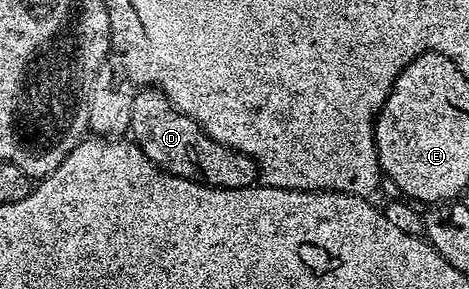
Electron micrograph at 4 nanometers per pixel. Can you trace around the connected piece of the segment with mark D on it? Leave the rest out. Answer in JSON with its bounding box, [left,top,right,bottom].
[128,87,258,189]

